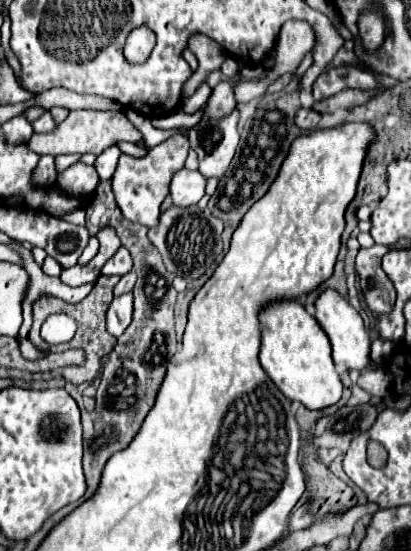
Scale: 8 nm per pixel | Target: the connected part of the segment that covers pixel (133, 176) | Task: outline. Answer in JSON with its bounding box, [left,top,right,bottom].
[112,136,190,226]

